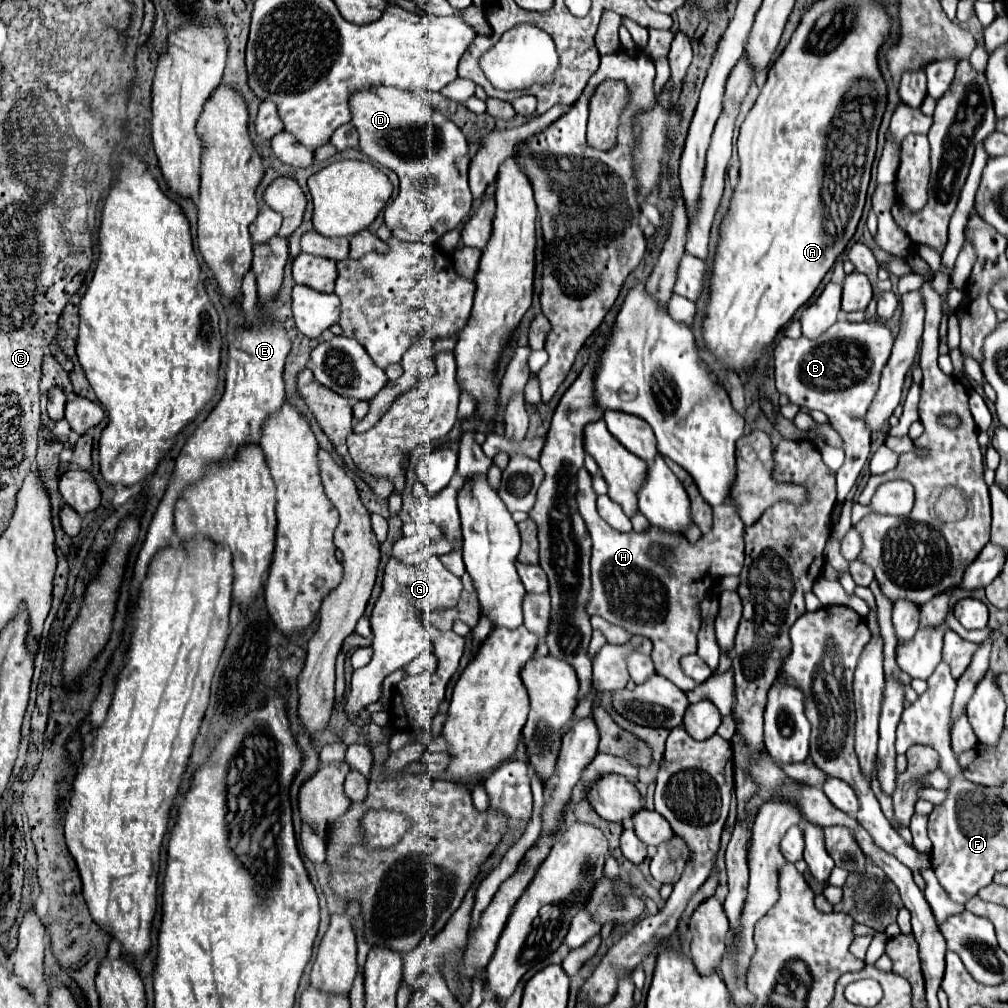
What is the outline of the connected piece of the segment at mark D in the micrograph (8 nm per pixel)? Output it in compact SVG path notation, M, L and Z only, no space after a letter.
M371 85L353 91L349 97L349 109L353 113L351 125L359 133L359 149L383 167L393 169L401 183L397 199L385 209L385 225L401 241L423 241L427 245L435 245L447 231L455 229L471 211L473 199L467 185L467 167L471 157L467 151L465 135L453 121L431 109L419 93L403 91L397 87Z

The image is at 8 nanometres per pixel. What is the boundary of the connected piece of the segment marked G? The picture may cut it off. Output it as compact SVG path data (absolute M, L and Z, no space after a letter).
M437 555L429 557L425 563L417 567L405 567L397 561L387 563L385 575L383 575L383 589L381 595L371 611L371 629L373 629L373 659L369 665L355 669L351 691L347 695L345 713L349 719L359 717L359 713L381 699L383 693L383 679L403 669L407 663L411 663L415 657L419 657L423 651L433 649L433 641L427 635L427 619L425 613L433 613L437 609L453 607L459 601L461 587L459 577L455 577L451 571L443 567Z

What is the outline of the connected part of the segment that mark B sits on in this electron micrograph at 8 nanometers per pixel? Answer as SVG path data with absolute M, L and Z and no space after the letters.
M839 319L817 339L789 339L783 337L775 351L775 381L779 393L785 393L791 403L807 409L823 411L831 427L843 439L845 463L837 473L837 501L843 503L847 493L851 491L855 479L859 477L867 457L869 457L869 437L871 431L867 427L867 411L877 393L881 371L891 355L893 333L879 321L863 321L849 323Z

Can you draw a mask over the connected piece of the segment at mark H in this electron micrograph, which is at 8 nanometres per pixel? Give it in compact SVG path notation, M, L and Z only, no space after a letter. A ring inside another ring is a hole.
M587 469L579 471L577 505L587 523L593 539L591 553L591 601L589 615L599 615L605 621L629 631L631 635L643 635L651 639L651 659L657 675L675 683L681 691L691 691L697 683L689 679L679 665L683 655L697 651L699 631L699 601L705 593L725 575L739 575L743 567L743 531L735 505L723 503L713 507L713 529L691 545L681 535L669 535L651 527L645 533L619 533L609 527L597 513L597 493L591 485ZM661 543L667 553L661 559L649 557L649 547Z

